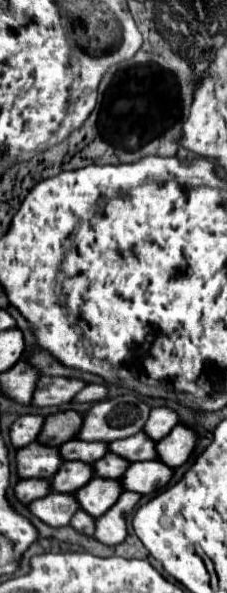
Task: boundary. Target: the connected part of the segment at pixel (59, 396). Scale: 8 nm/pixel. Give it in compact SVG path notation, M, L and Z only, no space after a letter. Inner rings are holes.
M42 376L36 382L36 390L32 396L32 406L46 408L46 406L60 406L72 400L72 396L86 386L82 380L68 380L68 378L48 378Z

